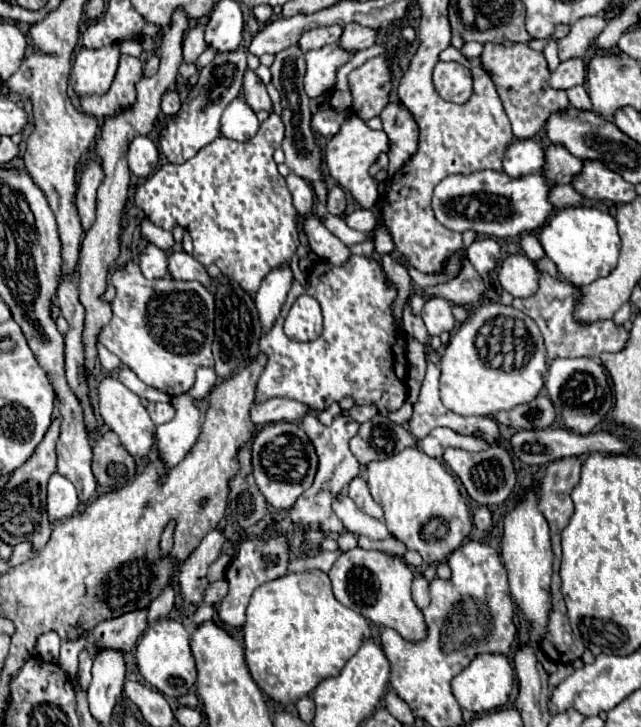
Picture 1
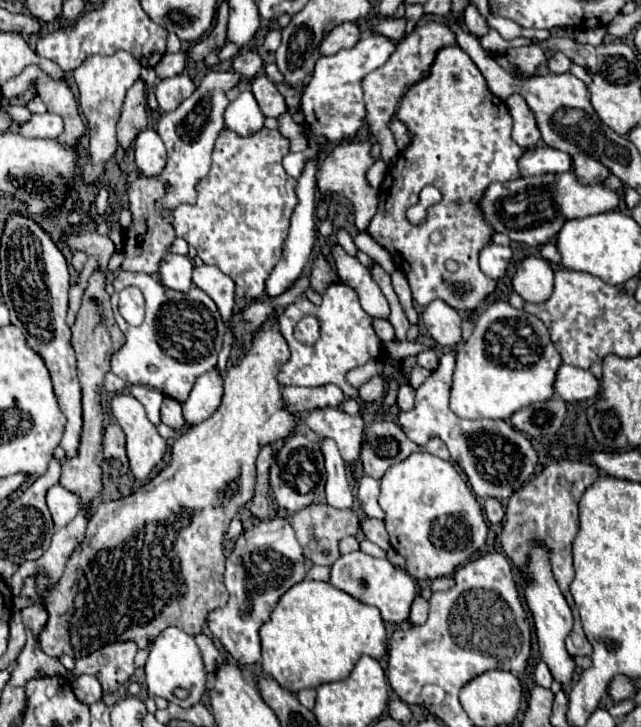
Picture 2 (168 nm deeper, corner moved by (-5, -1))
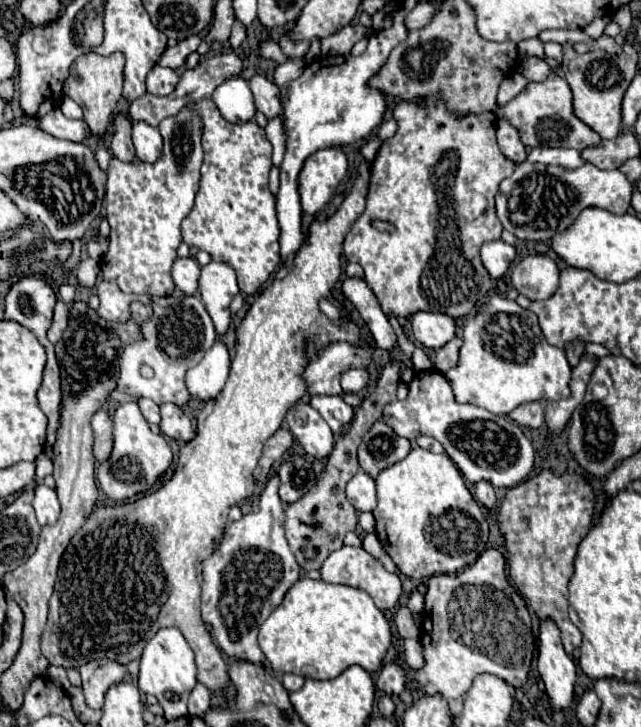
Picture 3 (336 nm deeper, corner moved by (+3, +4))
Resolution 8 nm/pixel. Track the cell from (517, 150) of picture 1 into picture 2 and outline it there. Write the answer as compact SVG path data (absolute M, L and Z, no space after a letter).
M533 146L519 158L521 176L541 176L541 174L561 174L571 170L571 156L555 150L551 146Z

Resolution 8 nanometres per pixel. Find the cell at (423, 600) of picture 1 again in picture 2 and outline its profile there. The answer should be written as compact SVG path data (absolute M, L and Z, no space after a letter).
M417 596L413 602L413 608L411 608L409 622L411 624L425 624L427 614L429 614L429 602L423 596Z

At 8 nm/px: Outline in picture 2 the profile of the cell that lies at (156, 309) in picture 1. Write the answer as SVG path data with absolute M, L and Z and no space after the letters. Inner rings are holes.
M119 270L113 286L115 294L111 296L111 302L115 322L121 328L125 342L111 356L111 372L123 378L127 384L145 384L157 388L169 398L175 398L177 402L185 402L195 380L215 368L217 354L223 348L225 324L215 302L197 286L191 286L189 292L177 292L145 272ZM125 286L137 286L145 296L147 314L145 322L137 328L129 326L117 310L117 296Z

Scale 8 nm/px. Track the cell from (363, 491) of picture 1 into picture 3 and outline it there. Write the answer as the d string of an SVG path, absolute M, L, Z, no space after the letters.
M359 471L349 483L347 483L347 501L359 511L373 511L377 505L377 495L375 495L375 481L365 473Z

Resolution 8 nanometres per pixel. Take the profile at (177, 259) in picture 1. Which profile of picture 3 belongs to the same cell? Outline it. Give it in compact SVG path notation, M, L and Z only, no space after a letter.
M215 261L201 267L199 293L201 293L201 299L215 323L217 333L223 335L231 321L229 303L239 293L235 271L229 265L215 263Z

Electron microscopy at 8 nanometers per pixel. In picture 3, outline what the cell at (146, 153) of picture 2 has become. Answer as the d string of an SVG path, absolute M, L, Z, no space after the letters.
M137 121L137 123L133 123L133 145L135 145L137 157L141 161L153 163L161 155L163 139L161 139L161 133L157 127L153 127L145 121Z

